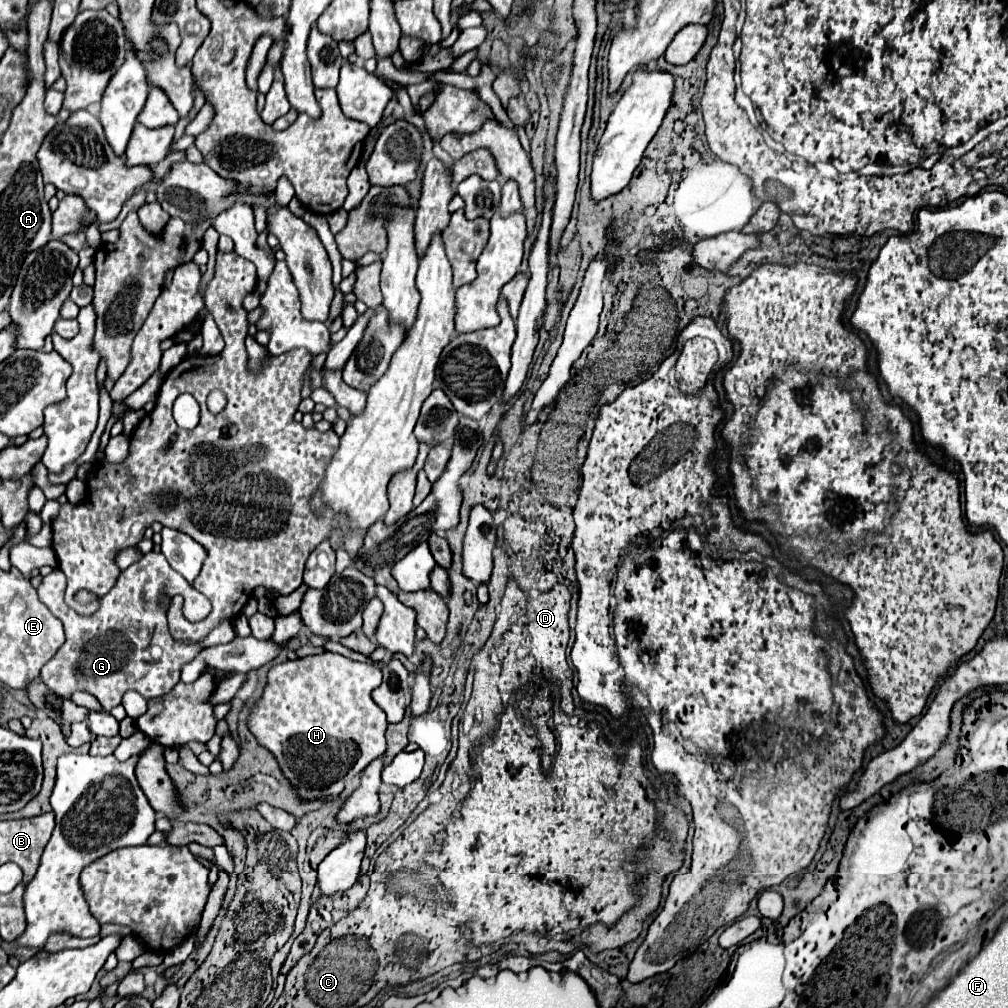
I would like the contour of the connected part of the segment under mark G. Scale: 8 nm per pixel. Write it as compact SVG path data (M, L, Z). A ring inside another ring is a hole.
M160 552L144 554L130 568L122 570L116 586L98 600L100 608L88 618L78 616L64 604L64 590L66 576L60 570L44 576L42 584L38 586L40 600L64 624L66 632L66 644L42 668L40 674L44 684L54 694L70 698L68 694L72 692L88 692L96 696L108 712L122 702L126 690L136 690L146 700L170 692L180 680L180 668L196 658L196 650L188 650L188 646L178 644L170 636L166 624L167 610L161 607L159 597L165 594L173 598L177 594L198 591L170 568Z

